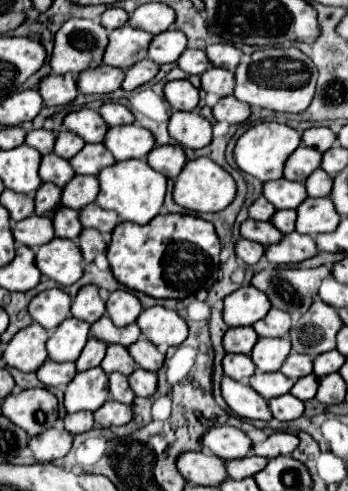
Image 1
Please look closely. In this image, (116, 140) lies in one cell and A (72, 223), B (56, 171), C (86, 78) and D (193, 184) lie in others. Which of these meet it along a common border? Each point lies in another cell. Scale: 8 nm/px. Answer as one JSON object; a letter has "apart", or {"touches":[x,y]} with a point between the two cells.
{"A":"apart","B":"apart","C":"apart","D":"apart"}

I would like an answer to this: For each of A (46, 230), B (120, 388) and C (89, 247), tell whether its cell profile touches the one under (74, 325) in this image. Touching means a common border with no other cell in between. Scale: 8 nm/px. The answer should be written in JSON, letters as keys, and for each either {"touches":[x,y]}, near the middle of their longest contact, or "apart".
{"A":"apart","B":"apart","C":"apart"}

